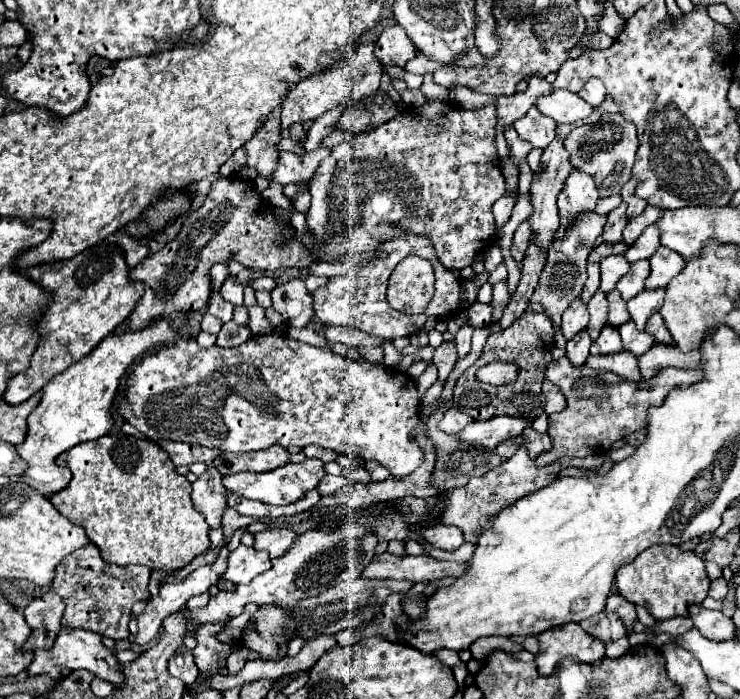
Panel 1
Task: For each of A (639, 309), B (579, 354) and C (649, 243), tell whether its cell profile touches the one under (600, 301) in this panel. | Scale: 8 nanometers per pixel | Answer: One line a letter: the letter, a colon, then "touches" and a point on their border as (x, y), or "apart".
A: apart
B: touches (588, 334)
C: apart

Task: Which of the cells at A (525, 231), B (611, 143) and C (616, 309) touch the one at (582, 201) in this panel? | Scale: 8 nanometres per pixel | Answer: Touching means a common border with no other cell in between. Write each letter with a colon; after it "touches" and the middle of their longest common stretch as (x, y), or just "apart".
A: apart
B: touches (592, 179)
C: apart

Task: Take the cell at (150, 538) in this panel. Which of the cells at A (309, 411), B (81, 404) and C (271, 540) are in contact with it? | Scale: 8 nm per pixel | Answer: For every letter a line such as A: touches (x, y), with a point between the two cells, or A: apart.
A: touches (162, 449)
B: touches (80, 443)
C: apart

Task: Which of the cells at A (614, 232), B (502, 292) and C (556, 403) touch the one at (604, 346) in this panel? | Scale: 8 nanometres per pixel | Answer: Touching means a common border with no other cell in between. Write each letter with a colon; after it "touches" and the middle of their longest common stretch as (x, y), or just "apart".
A: apart
B: apart
C: apart

